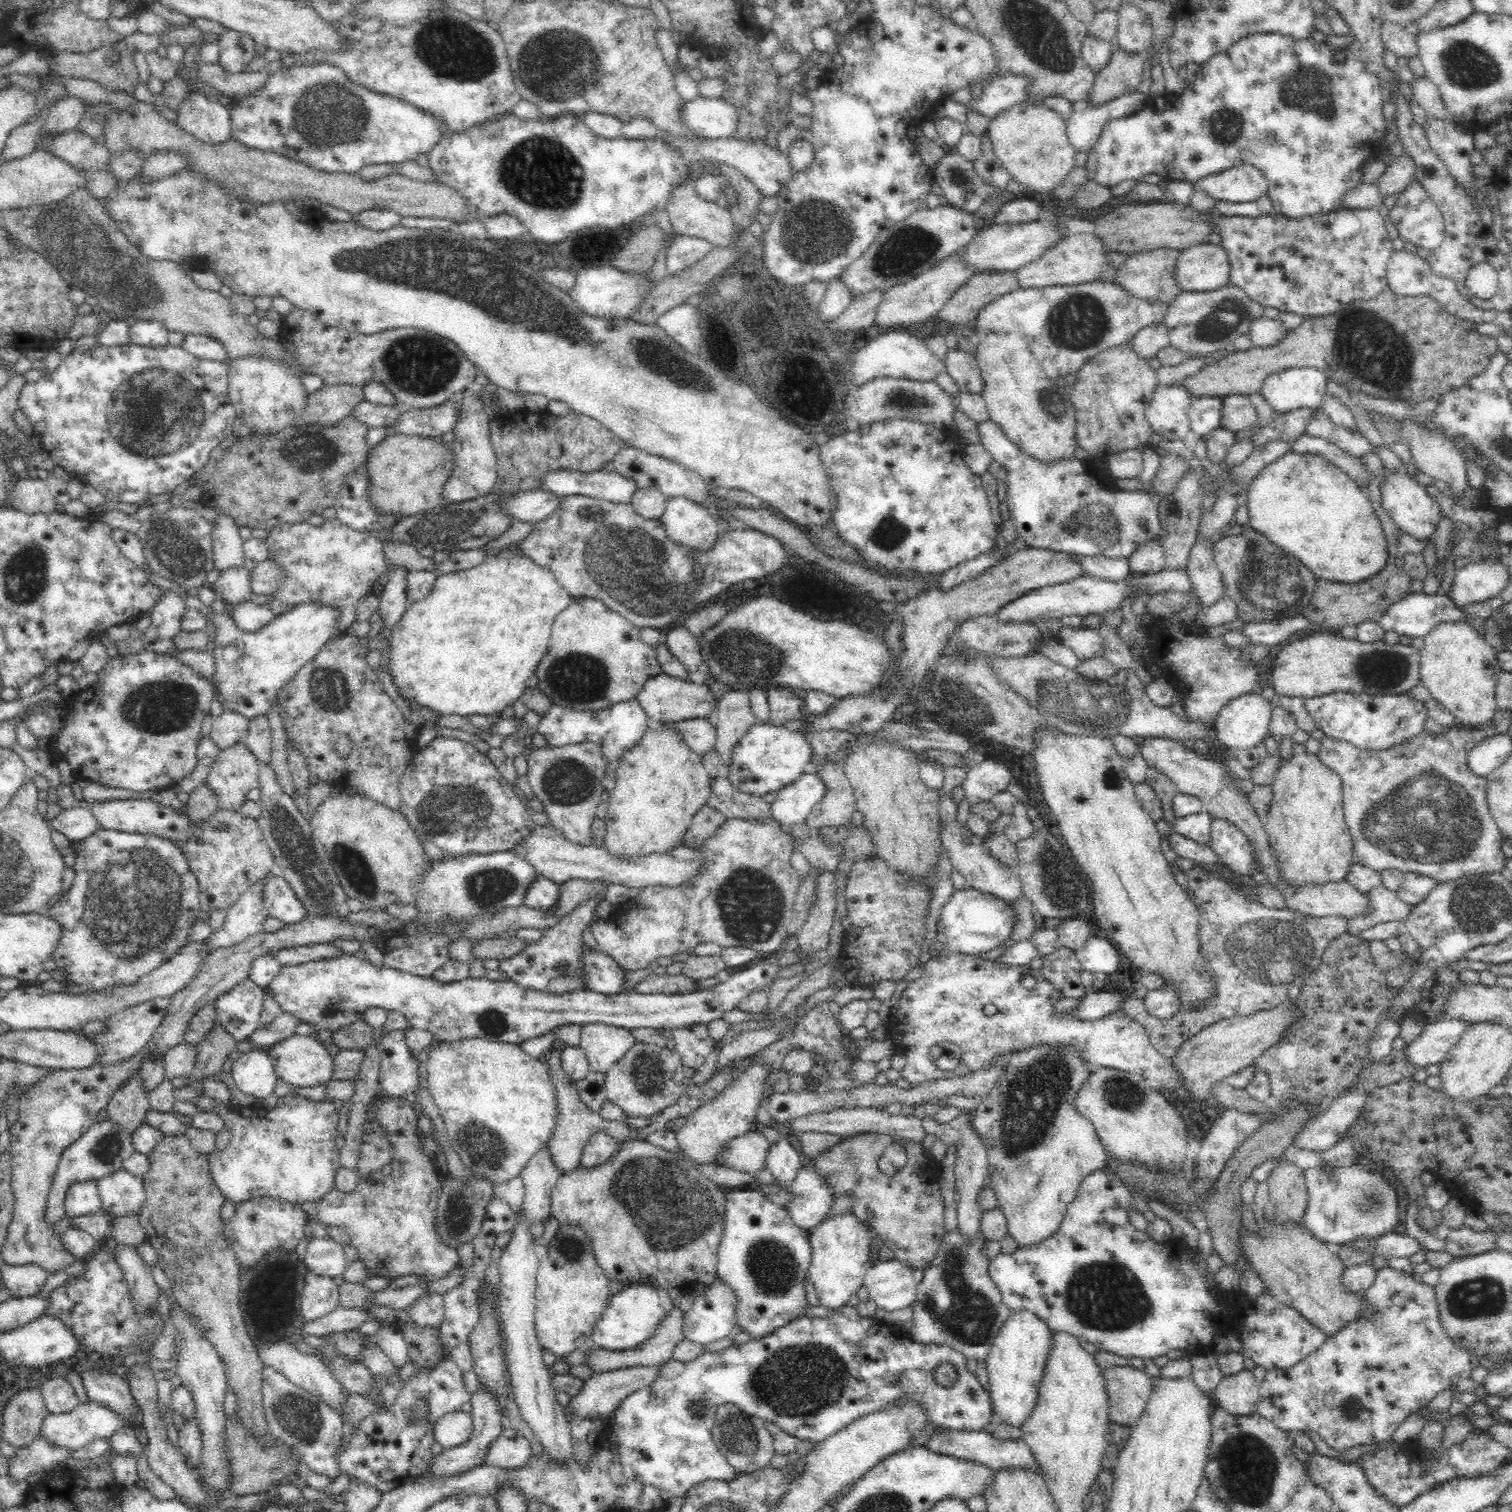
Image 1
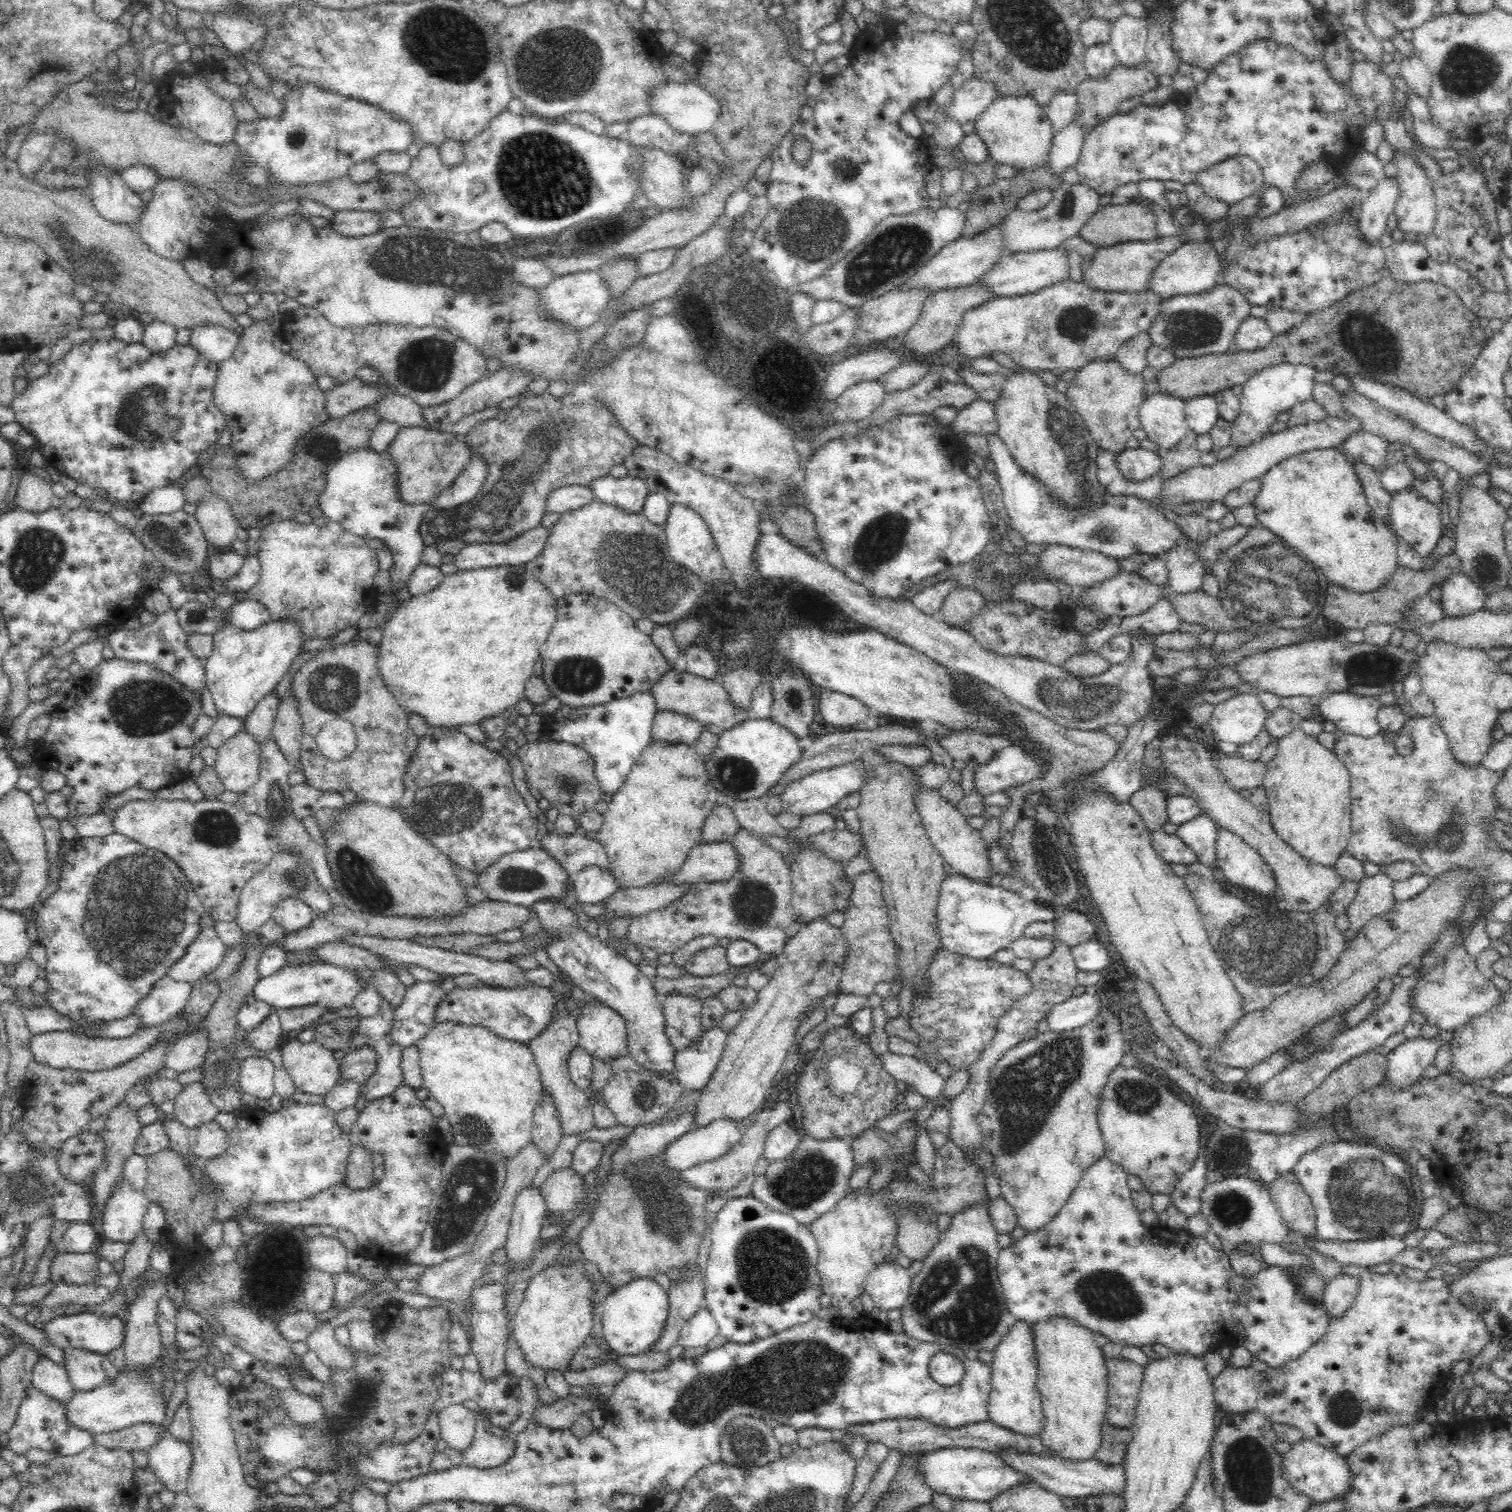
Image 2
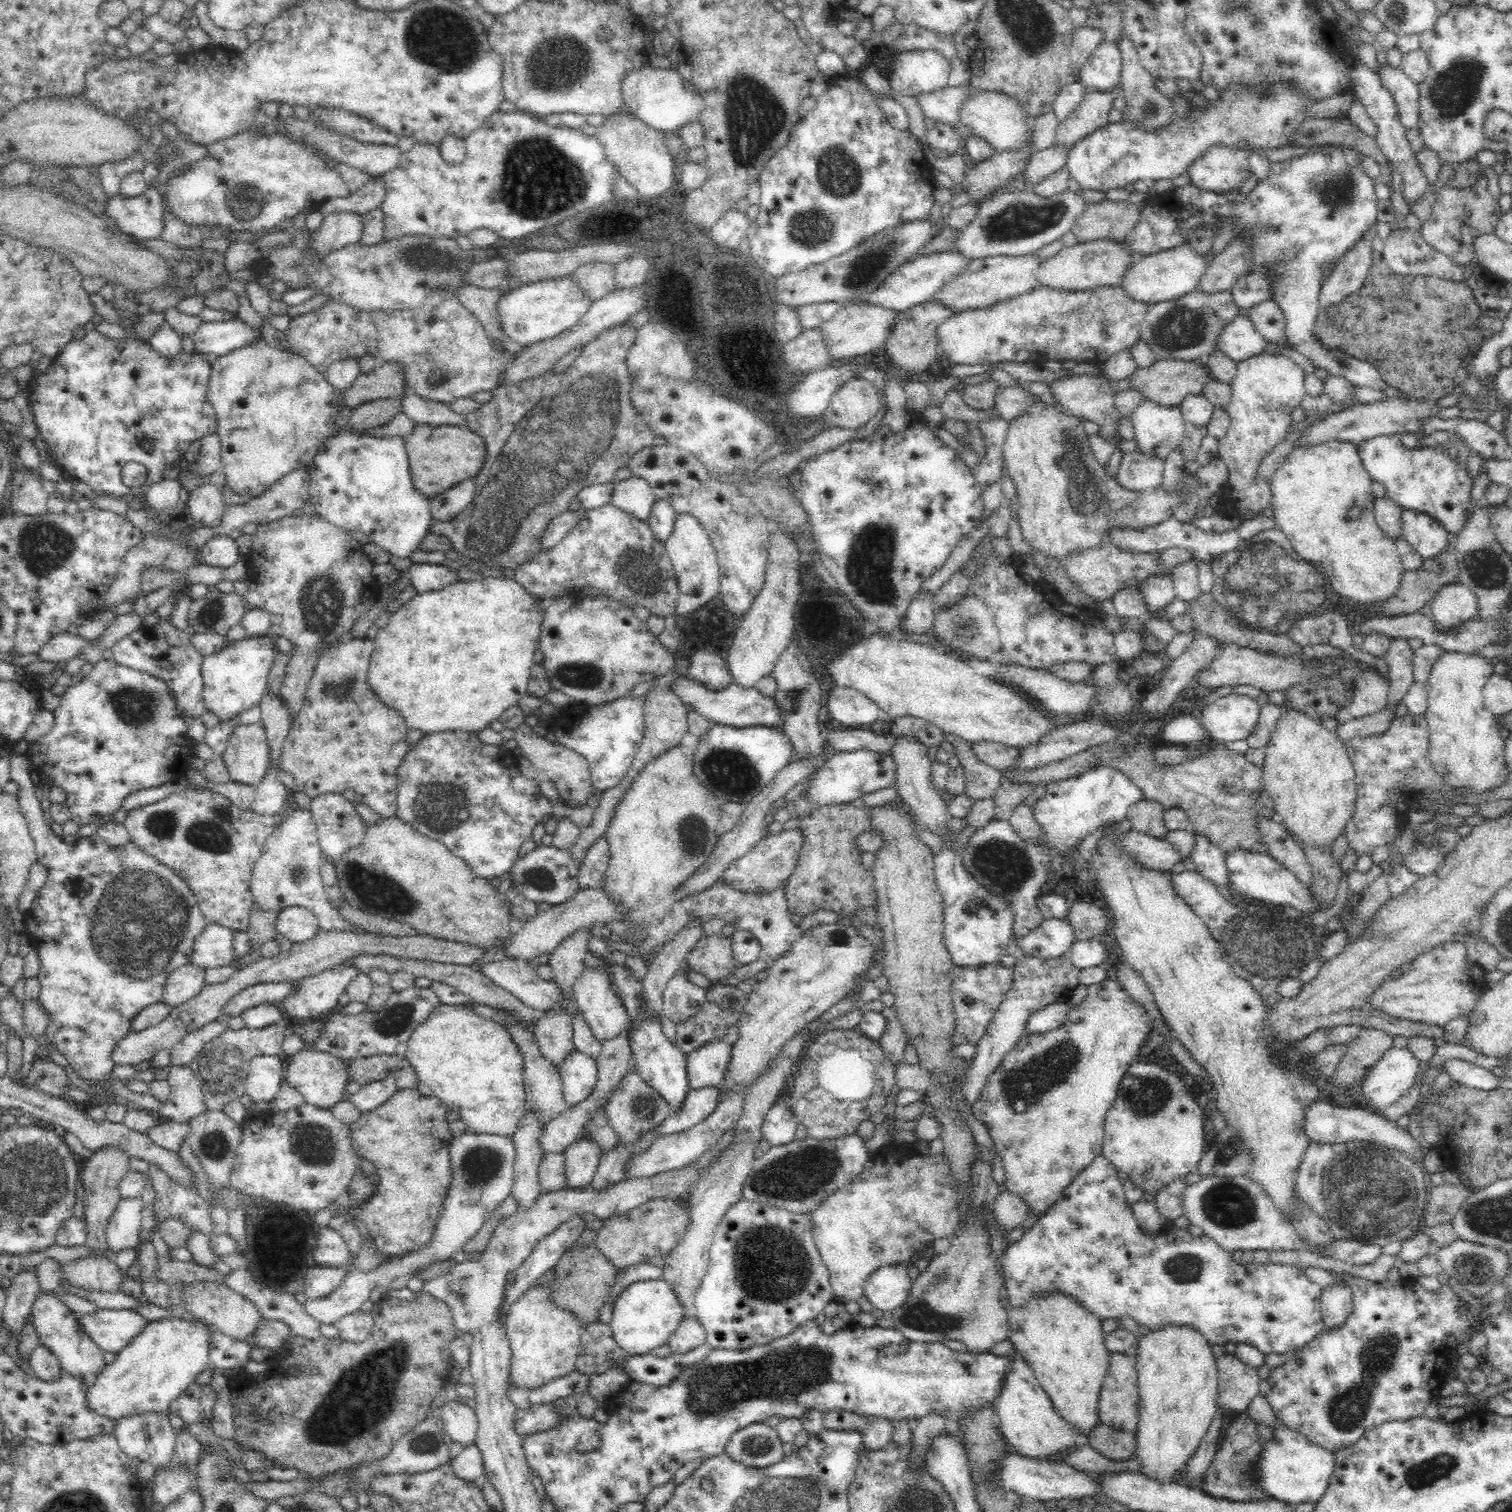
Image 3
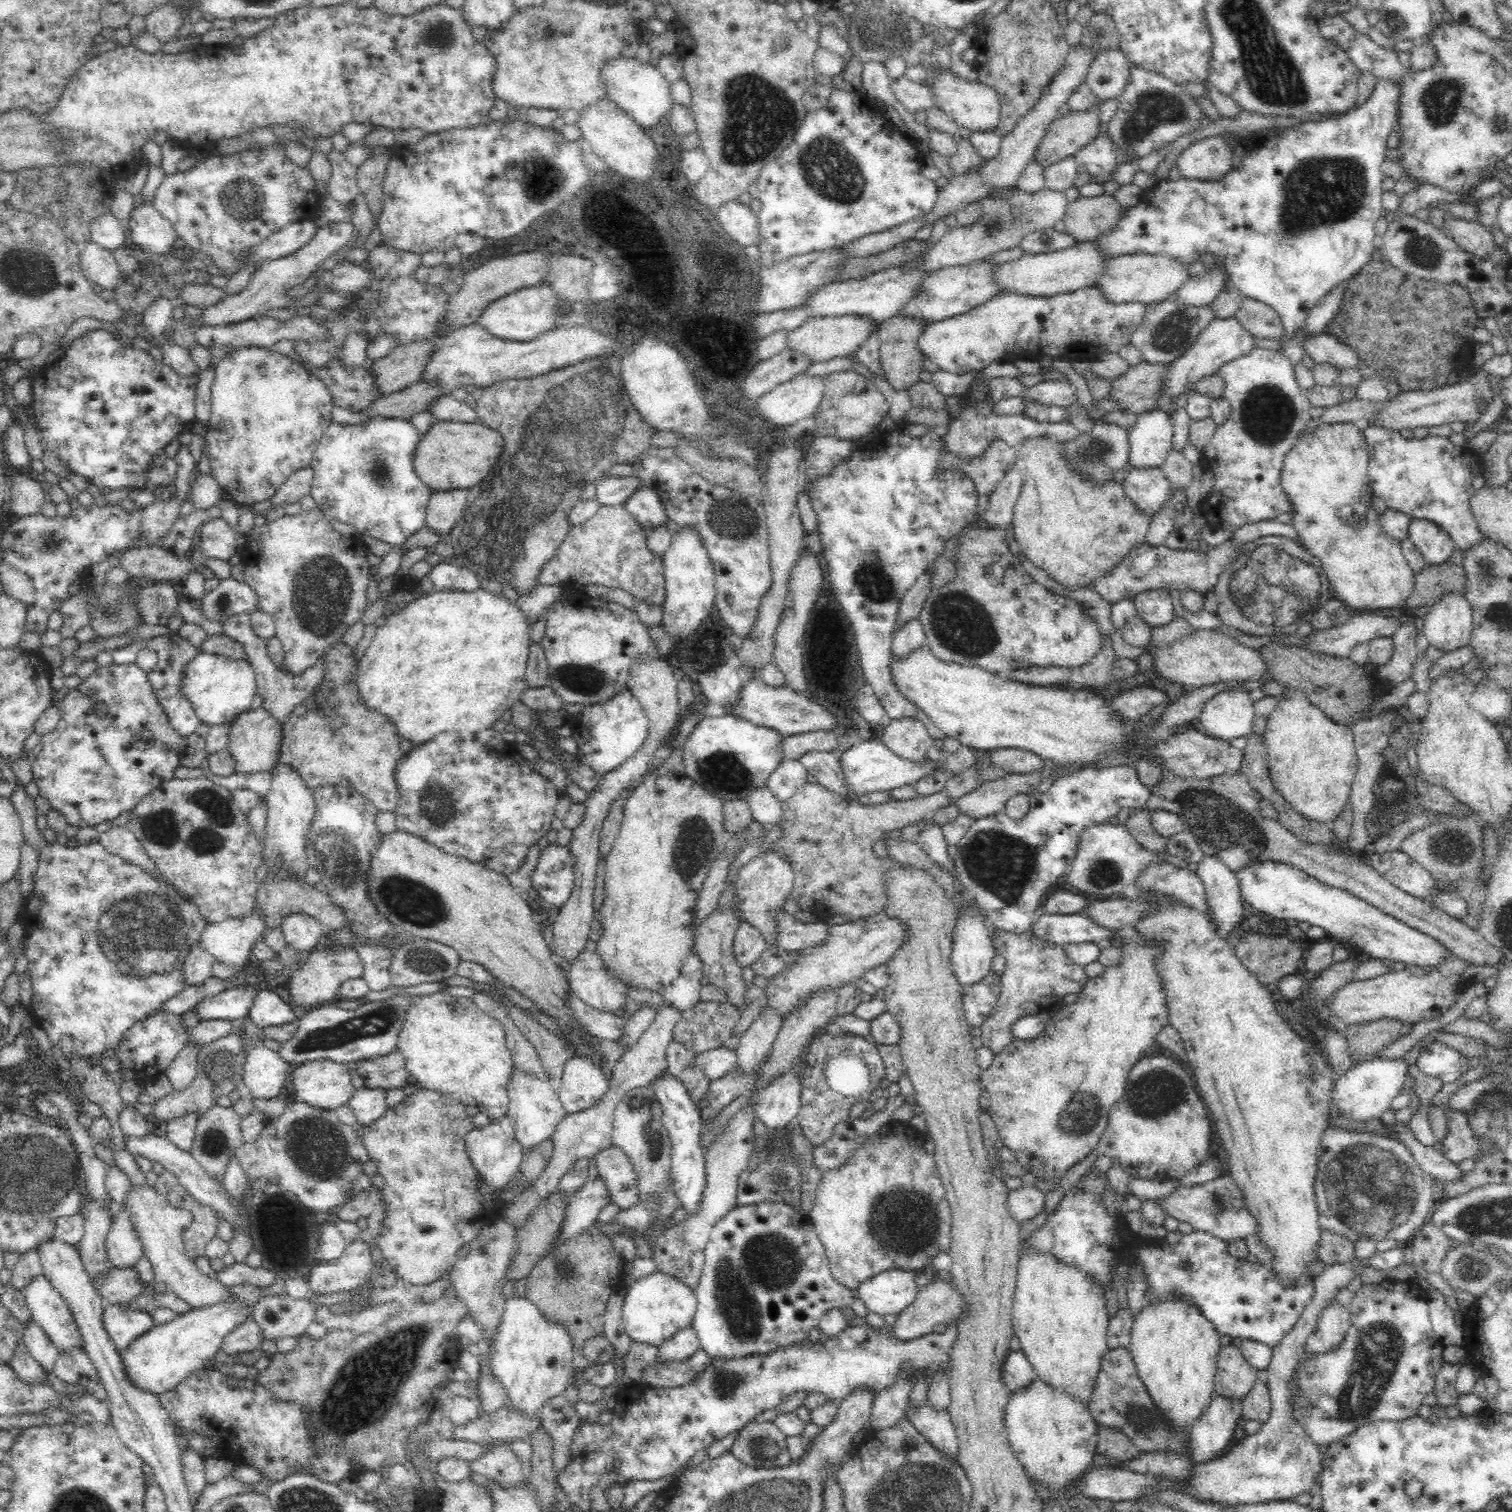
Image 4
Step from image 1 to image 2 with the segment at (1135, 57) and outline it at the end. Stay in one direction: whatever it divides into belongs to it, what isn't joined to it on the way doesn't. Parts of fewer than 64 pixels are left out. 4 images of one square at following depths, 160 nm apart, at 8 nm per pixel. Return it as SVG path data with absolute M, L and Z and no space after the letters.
M1118 64L1112 71L1101 76L1100 79L1088 78L1081 83L1076 90L1077 114L1076 123L1084 125L1084 129L1092 129L1102 122L1118 113L1118 104L1132 96L1143 96L1146 92L1156 89L1159 86L1157 75L1154 75L1146 66L1140 64L1136 67L1124 67Z

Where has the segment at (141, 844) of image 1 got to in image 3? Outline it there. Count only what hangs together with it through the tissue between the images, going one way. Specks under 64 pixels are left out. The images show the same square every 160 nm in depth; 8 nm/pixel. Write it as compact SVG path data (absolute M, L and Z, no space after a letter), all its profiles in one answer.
M15 745L12 748L6 749L6 751L8 752L11 780L14 780L19 786L17 792L18 802L35 842L38 864L44 865L48 870L47 880L36 893L36 898L32 901L31 907L24 914L24 922L21 927L21 930L27 935L29 942L38 950L40 958L40 968L37 977L41 984L41 991L38 999L42 1003L44 1011L48 1013L48 1019L50 1019L50 1026L48 1026L46 1037L48 1041L58 1047L58 1051L66 1057L70 1067L78 1072L82 1078L96 1082L106 1082L109 1078L113 1079L111 1072L115 1065L110 1060L112 1050L117 1046L118 1041L124 1039L124 1036L131 1032L131 1026L128 1026L128 1024L133 1020L133 1017L140 1014L142 1009L160 1001L167 976L177 968L189 963L197 936L205 929L207 922L192 889L186 884L186 881L169 866L150 856L132 841L126 842L124 846L112 846L94 833L89 837L78 838L73 844L64 842L55 826L50 826L44 821L41 801L38 801L34 795L35 786L30 778L32 766L29 756L26 752L21 753L15 750Z

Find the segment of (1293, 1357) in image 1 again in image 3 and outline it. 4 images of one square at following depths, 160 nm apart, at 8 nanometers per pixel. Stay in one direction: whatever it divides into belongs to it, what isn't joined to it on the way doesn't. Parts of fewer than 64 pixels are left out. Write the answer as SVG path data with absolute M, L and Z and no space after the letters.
M1099 1155L1094 1158L1088 1167L1080 1171L1080 1174L1065 1188L1063 1195L1056 1201L1056 1204L1034 1222L1032 1228L1024 1232L1022 1237L1008 1245L1000 1256L999 1267L1003 1277L1004 1290L1007 1293L1006 1304L1009 1308L1019 1309L1026 1303L1032 1302L1038 1296L1050 1296L1050 1294L1064 1294L1074 1298L1088 1312L1094 1314L1098 1319L1116 1321L1116 1328L1120 1328L1120 1322L1125 1316L1129 1316L1138 1326L1144 1326L1150 1330L1161 1329L1170 1325L1180 1327L1192 1327L1202 1333L1211 1345L1224 1345L1225 1342L1237 1342L1254 1345L1265 1355L1274 1353L1283 1355L1290 1351L1298 1351L1308 1344L1313 1338L1326 1331L1325 1322L1321 1313L1322 1288L1316 1282L1311 1281L1302 1269L1290 1264L1260 1264L1252 1262L1247 1265L1238 1264L1233 1259L1231 1251L1224 1250L1220 1245L1206 1235L1195 1236L1188 1231L1174 1226L1164 1234L1146 1234L1138 1224L1131 1204L1127 1201L1123 1183L1118 1178L1118 1170L1108 1161Z

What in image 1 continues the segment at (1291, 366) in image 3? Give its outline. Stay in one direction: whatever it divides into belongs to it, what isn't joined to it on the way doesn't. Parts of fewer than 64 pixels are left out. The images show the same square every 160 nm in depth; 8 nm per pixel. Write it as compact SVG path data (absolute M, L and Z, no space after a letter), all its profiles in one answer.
M1296 367L1272 373L1259 394L1275 412L1290 412L1300 407L1318 408L1328 397L1327 376L1310 367Z

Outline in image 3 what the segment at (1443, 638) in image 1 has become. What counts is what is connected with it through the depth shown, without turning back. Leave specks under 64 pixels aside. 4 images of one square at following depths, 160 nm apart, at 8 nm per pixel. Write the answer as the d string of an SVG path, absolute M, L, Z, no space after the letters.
M1445 651L1440 654L1430 670L1430 677L1425 683L1427 694L1427 711L1425 712L1427 723L1430 729L1429 759L1436 772L1451 784L1454 788L1465 788L1469 794L1480 794L1484 790L1496 788L1506 782L1508 767L1504 765L1504 742L1498 732L1497 717L1490 712L1484 704L1483 690L1488 683L1490 676L1494 674L1495 666L1490 658L1478 653L1462 653Z

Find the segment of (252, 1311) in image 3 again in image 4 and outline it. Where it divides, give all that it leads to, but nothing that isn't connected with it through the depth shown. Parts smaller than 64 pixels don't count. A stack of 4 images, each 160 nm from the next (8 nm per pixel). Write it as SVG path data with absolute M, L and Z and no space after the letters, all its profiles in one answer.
M144 1183L141 1189L132 1186L122 1204L130 1212L130 1220L141 1238L143 1254L151 1263L155 1281L162 1282L170 1292L184 1300L191 1310L228 1304L228 1302L240 1302L238 1297L230 1291L230 1287L202 1273L187 1255L181 1234L182 1230L192 1222L192 1213L186 1209L172 1207L164 1197L160 1196L160 1193L156 1192L156 1189L147 1183Z

